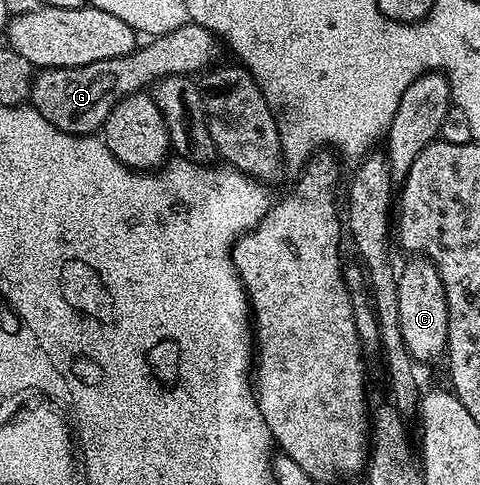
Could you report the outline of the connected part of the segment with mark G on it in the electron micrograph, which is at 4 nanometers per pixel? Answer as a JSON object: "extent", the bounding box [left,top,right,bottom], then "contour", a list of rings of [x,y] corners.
{"extent":[29,23,220,135],"contour":[[[187,23],[172,33],[151,38],[147,42],[150,44],[131,51],[124,58],[109,58],[108,61],[96,61],[82,66],[43,68],[33,76],[29,96],[31,106],[35,107],[49,124],[55,125],[61,131],[73,135],[95,134],[105,124],[111,109],[124,97],[139,94],[166,76],[194,75],[202,68],[209,68],[220,51],[218,41],[213,35],[215,34],[207,27]]]}

